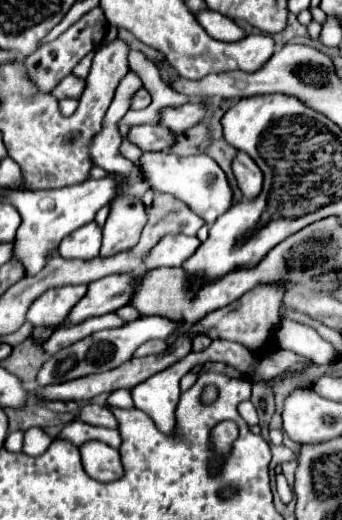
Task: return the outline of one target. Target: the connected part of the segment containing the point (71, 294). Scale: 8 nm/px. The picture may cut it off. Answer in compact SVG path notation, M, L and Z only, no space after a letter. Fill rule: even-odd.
M65 285L59 289L49 289L31 305L27 313L27 321L37 329L41 327L59 327L65 323L69 311L77 305L77 301L87 293L87 285Z

